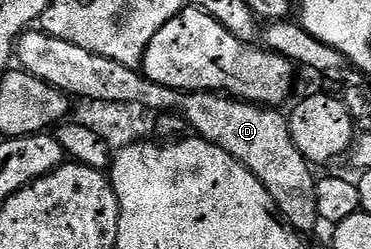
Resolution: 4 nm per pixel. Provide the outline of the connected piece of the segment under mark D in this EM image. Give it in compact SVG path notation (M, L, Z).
M28 29L20 35L17 63L33 77L79 101L92 99L143 105L154 113L176 111L195 130L192 132L198 138L225 149L238 163L245 165L245 169L254 173L257 181L265 185L274 210L288 227L304 233L320 226L317 175L311 172L314 171L312 164L297 149L288 116L282 110L233 99L217 91L174 91L165 85L157 85L157 81L149 81L142 70L109 61L109 57L101 57L97 53L89 53L89 49L81 49L81 45L53 37L42 29Z

